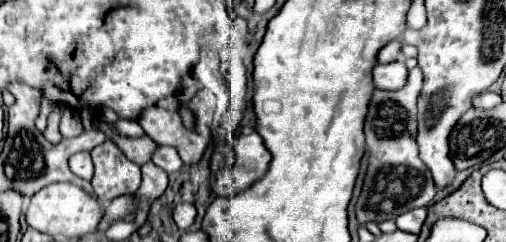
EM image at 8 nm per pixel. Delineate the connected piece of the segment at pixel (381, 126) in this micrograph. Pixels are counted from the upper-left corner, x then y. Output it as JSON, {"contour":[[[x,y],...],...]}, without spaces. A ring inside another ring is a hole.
{"contour":[[[419,68],[409,70],[407,84],[399,90],[375,88],[369,110],[365,116],[365,142],[369,152],[369,166],[363,178],[363,192],[355,204],[355,214],[361,226],[367,222],[395,220],[399,214],[413,208],[427,206],[435,196],[431,174],[423,162],[419,162],[415,146],[417,130],[417,96],[423,86],[423,74]]]}

